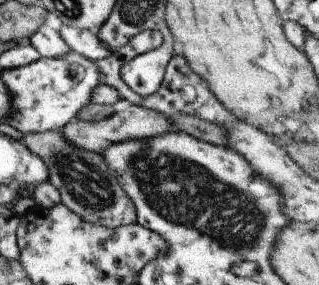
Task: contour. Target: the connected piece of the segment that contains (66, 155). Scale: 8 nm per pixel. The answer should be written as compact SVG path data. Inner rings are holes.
M47 131L23 134L21 142L38 156L48 168L48 182L60 192L62 203L72 212L76 212L86 222L119 228L136 223L137 215L132 198L124 192L118 182L118 176L108 168L102 154L82 150L72 146L61 131Z

